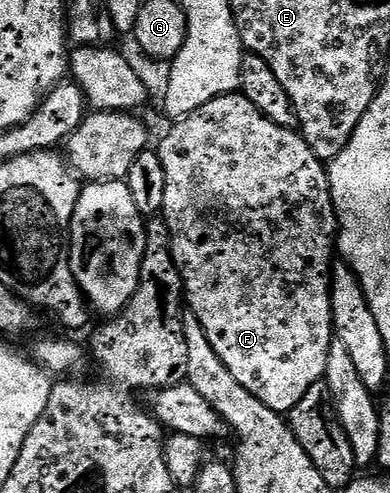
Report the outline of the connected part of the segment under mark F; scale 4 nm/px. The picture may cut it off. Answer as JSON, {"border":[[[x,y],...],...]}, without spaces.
{"border":[[[242,92],[209,100],[209,104],[201,104],[197,112],[178,119],[172,126],[175,127],[164,136],[163,143],[157,146],[161,164],[165,164],[165,204],[161,217],[171,233],[171,251],[183,277],[186,305],[190,313],[197,316],[201,328],[205,328],[205,336],[209,336],[209,344],[213,344],[213,352],[221,356],[221,364],[233,372],[237,384],[253,392],[261,404],[273,408],[281,415],[290,415],[291,409],[301,404],[301,396],[305,396],[313,384],[324,381],[335,329],[331,279],[337,261],[339,217],[335,214],[327,166],[315,155],[313,148],[309,148],[298,129],[290,130],[281,128],[281,124],[273,124],[273,120],[249,104]]]}

